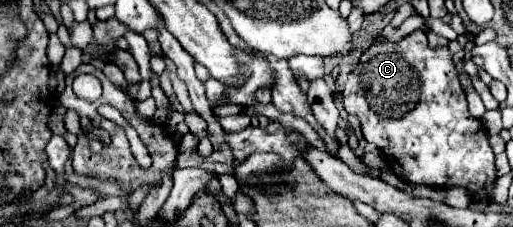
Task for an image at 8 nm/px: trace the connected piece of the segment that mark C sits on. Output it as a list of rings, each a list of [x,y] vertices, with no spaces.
[[[421,29],[399,43],[375,43],[365,51],[343,89],[343,107],[359,119],[363,137],[385,153],[399,179],[415,185],[463,187],[477,203],[491,199],[497,169],[487,129],[469,113],[453,53],[447,47],[431,49]]]

